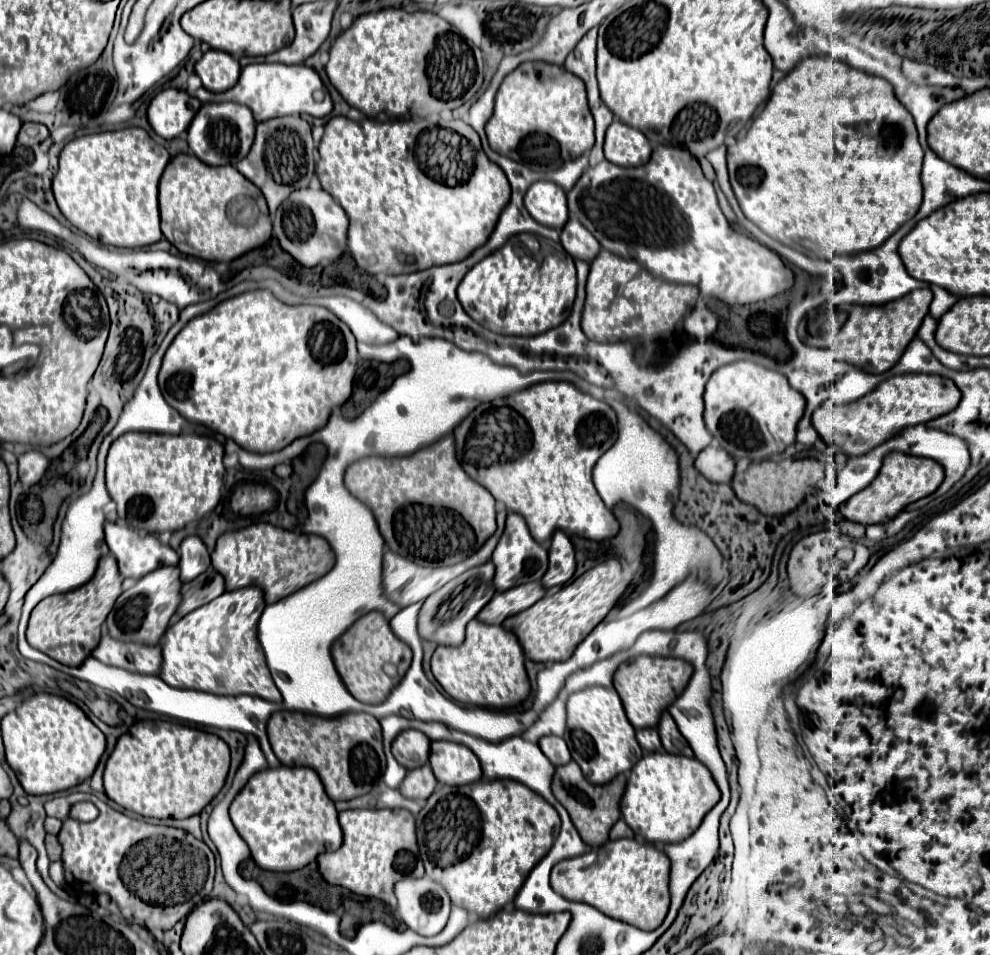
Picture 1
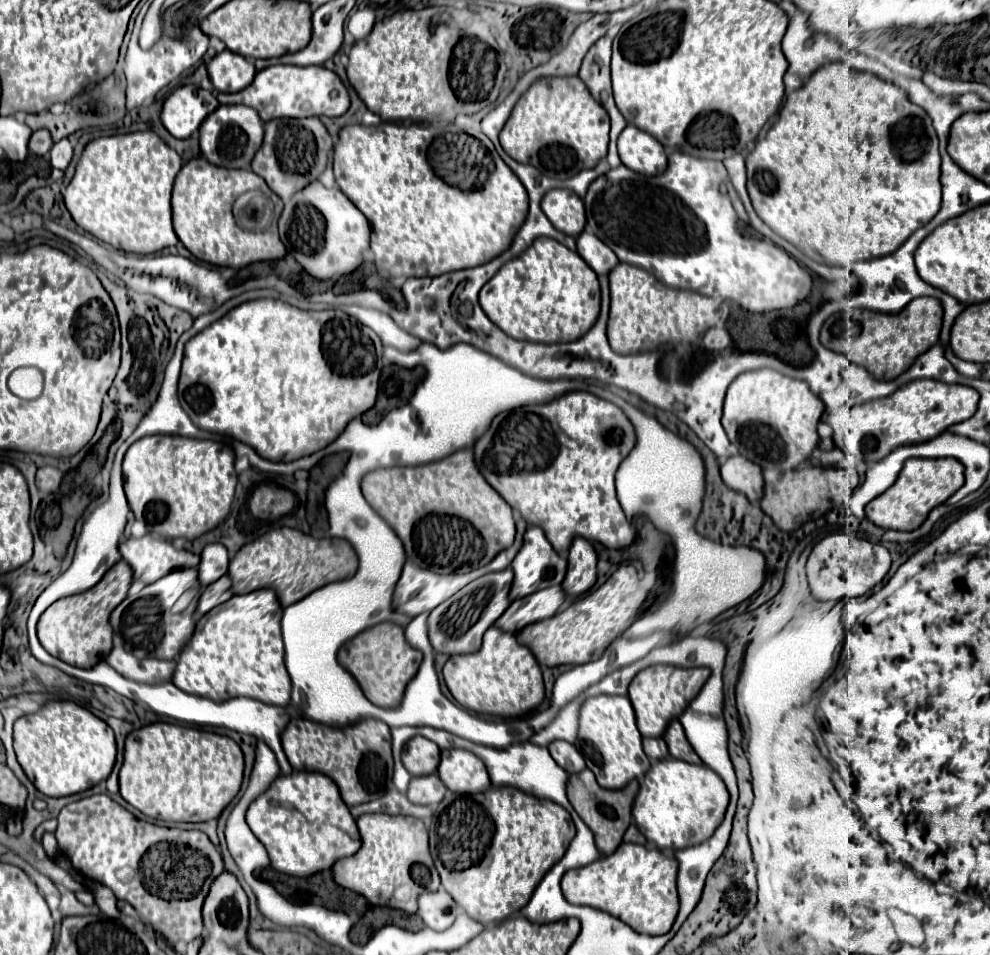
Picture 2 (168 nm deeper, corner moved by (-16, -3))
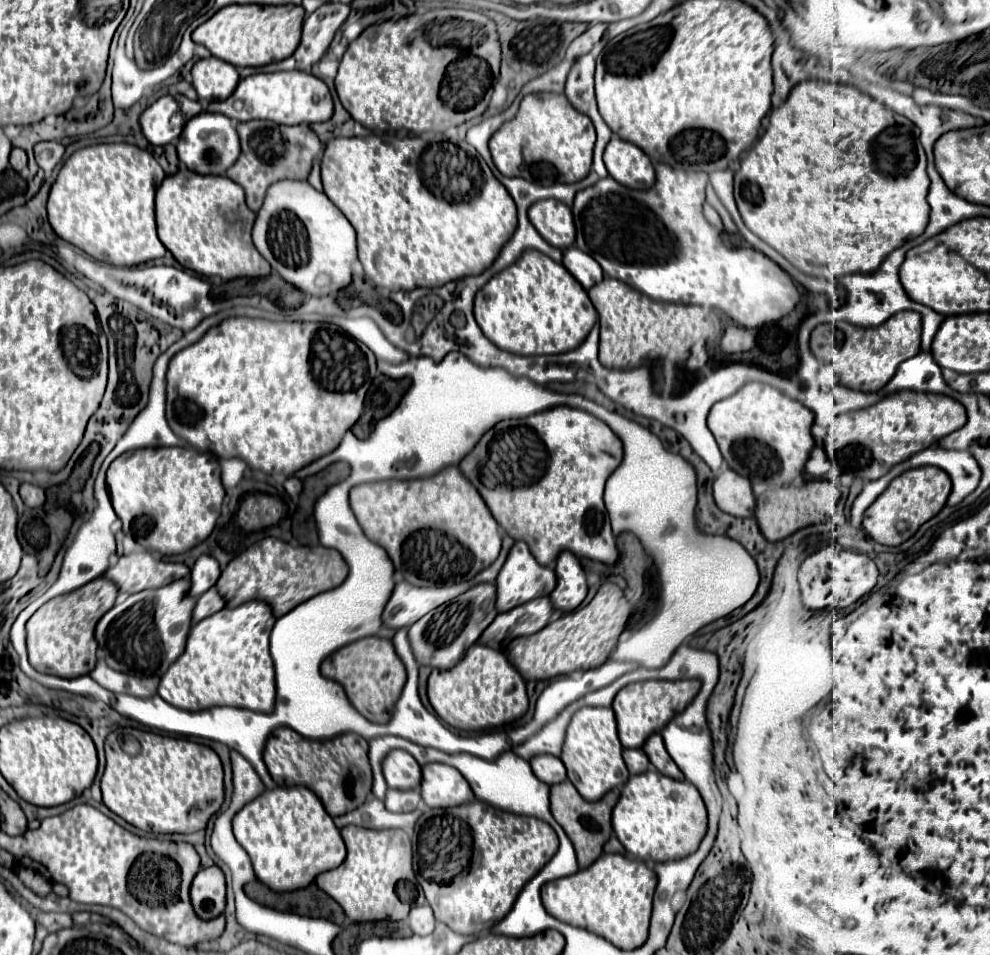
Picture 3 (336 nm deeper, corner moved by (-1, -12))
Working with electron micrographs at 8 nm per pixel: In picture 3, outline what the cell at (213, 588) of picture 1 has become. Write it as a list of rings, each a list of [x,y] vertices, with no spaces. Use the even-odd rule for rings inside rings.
[[[211,587],[209,591],[205,591],[205,593],[197,599],[197,605],[195,605],[195,609],[193,609],[193,623],[197,623],[197,621],[201,621],[201,619],[205,619],[205,617],[209,617],[209,615],[213,615],[213,613],[217,613],[217,611],[221,611],[223,607],[225,607],[225,601],[223,601],[221,595],[217,593],[217,589]]]

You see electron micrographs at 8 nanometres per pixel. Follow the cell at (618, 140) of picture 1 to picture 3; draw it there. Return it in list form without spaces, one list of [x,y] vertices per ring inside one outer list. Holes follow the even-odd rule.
[[[611,135],[611,141],[603,153],[603,161],[609,175],[625,187],[649,189],[655,183],[651,159],[637,145],[623,141],[619,135]]]

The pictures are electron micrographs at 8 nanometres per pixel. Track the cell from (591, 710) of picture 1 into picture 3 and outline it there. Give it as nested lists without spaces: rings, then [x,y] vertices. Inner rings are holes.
[[[583,707],[575,711],[569,727],[567,737],[561,753],[561,761],[567,767],[569,781],[581,791],[583,799],[597,801],[613,787],[623,787],[629,779],[629,771],[621,757],[623,745],[617,737],[617,725],[615,725],[615,713],[613,709],[603,707]]]

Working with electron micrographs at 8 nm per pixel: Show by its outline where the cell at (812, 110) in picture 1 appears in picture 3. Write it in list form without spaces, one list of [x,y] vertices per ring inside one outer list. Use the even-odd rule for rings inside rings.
[[[823,79],[801,81],[797,87],[793,87],[787,101],[781,107],[771,111],[769,127],[765,135],[747,151],[747,155],[741,159],[741,169],[735,173],[735,201],[747,229],[753,231],[757,237],[761,237],[775,251],[779,251],[801,273],[807,273],[811,277],[825,277],[831,281],[847,273],[875,271],[891,251],[901,247],[905,241],[921,235],[929,221],[929,203],[925,199],[927,189],[929,189],[927,159],[919,141],[919,129],[909,119],[889,111],[883,103],[865,95],[854,85],[831,83]]]

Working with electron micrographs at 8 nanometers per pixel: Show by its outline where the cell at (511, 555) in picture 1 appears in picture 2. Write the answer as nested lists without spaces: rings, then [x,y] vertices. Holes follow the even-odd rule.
[[[528,526],[524,544],[512,562],[512,570],[514,570],[514,582],[512,582],[512,590],[510,590],[510,600],[516,600],[516,598],[524,598],[528,594],[534,594],[540,588],[562,584],[562,580],[566,576],[566,558],[558,556],[558,552],[552,548],[552,544],[548,542],[542,528]]]

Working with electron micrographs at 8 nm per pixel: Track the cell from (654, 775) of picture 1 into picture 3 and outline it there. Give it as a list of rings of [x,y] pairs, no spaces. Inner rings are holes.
[[[659,771],[633,775],[613,809],[613,829],[623,847],[637,859],[673,861],[691,855],[707,833],[707,809],[697,787],[689,781],[673,781]]]

